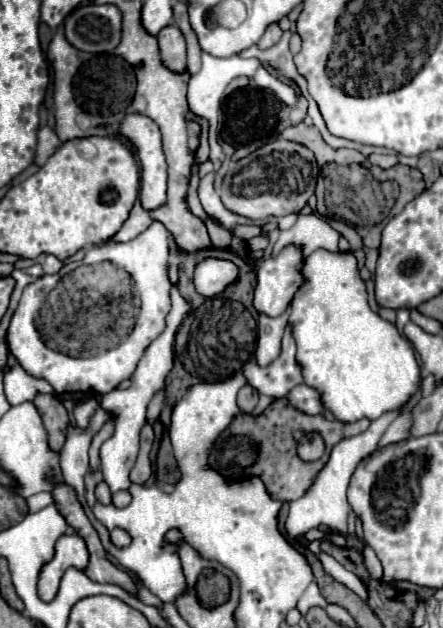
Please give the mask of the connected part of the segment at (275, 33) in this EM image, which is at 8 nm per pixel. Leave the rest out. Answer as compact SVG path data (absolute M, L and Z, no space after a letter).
M272 24L272 26L266 30L266 34L262 36L262 40L258 42L258 48L260 48L260 50L266 50L266 48L274 46L280 38L282 38L282 30L278 28L278 24Z

